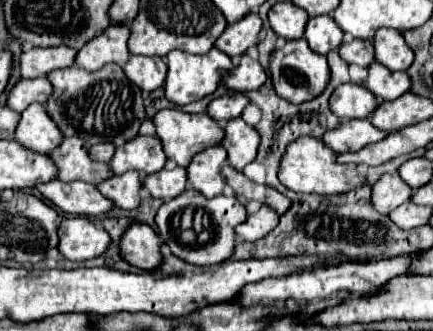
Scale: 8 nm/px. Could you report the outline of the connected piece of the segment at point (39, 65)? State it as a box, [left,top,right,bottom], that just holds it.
[21,46,75,78]

